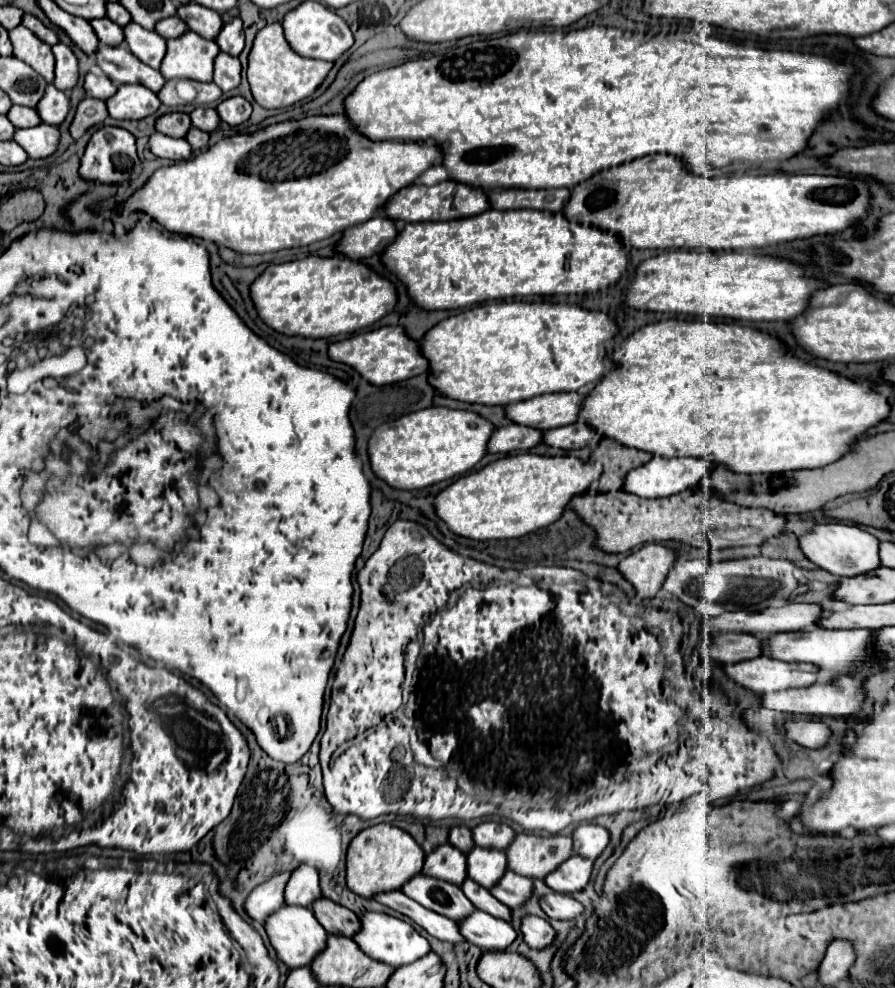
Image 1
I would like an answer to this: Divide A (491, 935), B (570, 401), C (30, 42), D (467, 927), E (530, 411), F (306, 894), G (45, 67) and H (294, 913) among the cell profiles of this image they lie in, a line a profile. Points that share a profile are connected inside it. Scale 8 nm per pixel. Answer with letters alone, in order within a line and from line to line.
A D
B E
C G
F
H

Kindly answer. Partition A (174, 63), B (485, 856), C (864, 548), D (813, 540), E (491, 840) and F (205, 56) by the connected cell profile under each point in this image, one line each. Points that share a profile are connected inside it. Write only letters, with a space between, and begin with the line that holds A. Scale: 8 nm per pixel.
A F
B
C D
E

